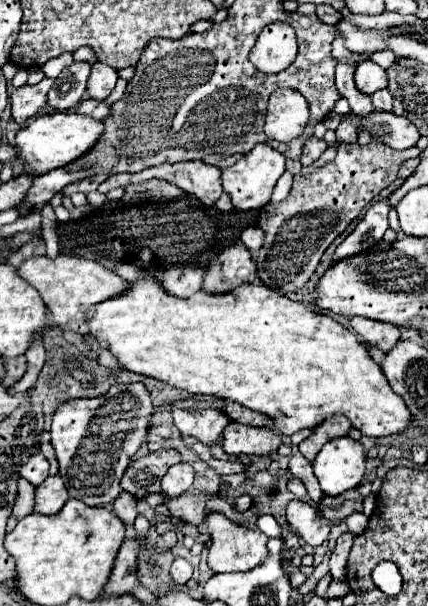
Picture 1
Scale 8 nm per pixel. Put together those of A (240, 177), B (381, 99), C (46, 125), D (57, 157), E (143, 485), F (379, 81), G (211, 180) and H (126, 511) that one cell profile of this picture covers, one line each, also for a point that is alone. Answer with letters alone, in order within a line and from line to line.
A
B
C D
E
F
G
H

